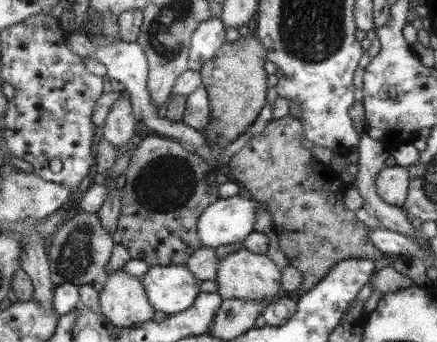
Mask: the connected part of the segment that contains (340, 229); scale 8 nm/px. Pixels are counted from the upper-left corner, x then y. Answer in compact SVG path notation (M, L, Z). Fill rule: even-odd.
M289 113L281 119L272 119L260 132L248 139L228 161L229 178L241 183L250 193L250 197L256 202L265 203L272 217L273 229L278 239L278 245L287 259L289 266L300 271L302 280L298 288L293 290L293 295L300 297L311 287L315 286L327 270L331 269L342 259L381 259L381 253L373 243L367 239L363 223L357 221L351 213L343 207L343 191L345 185L339 181L339 177L329 169L329 166L317 165L309 169L307 175L307 149L301 147L304 127L298 119L289 117Z

